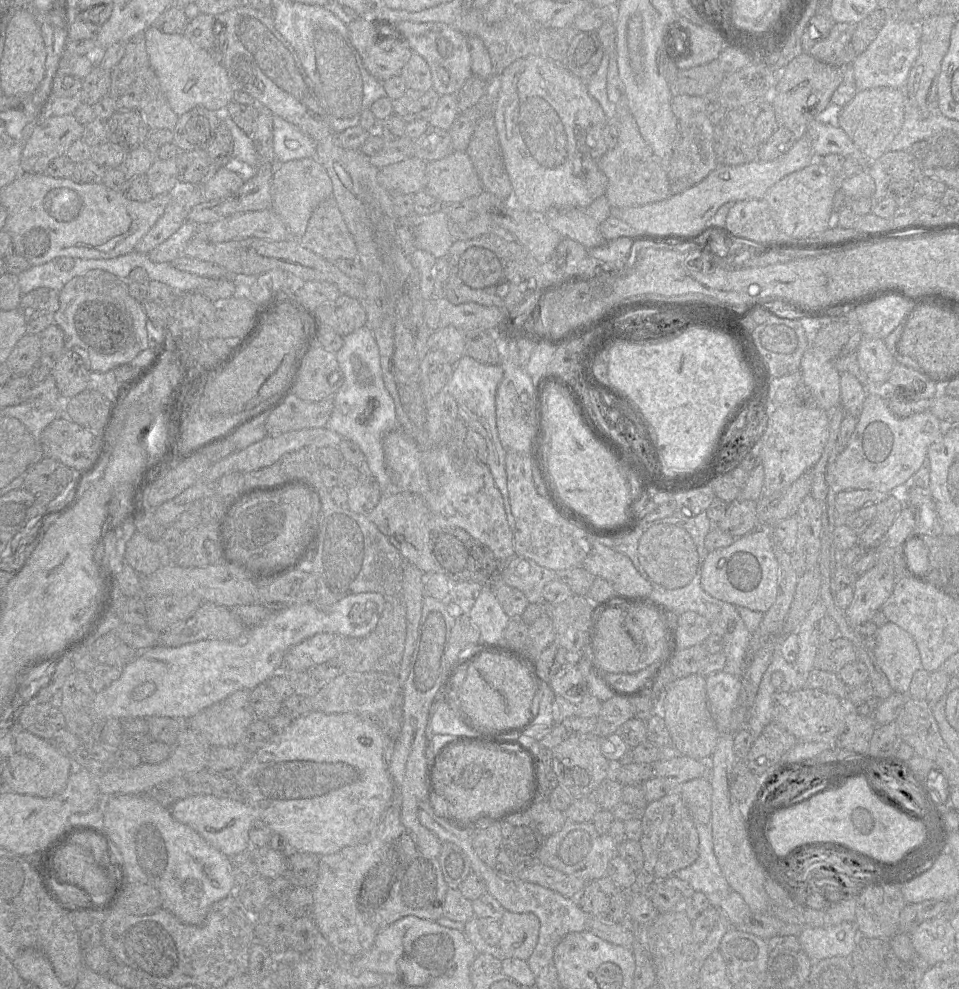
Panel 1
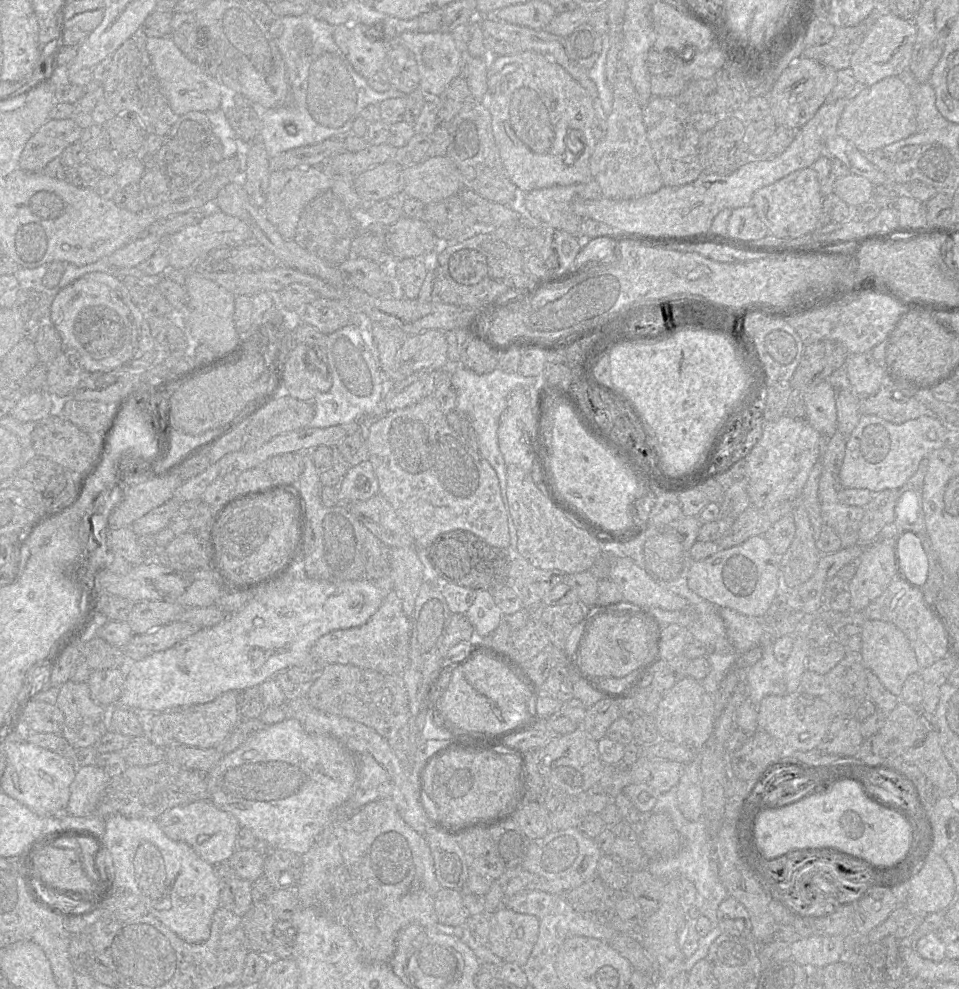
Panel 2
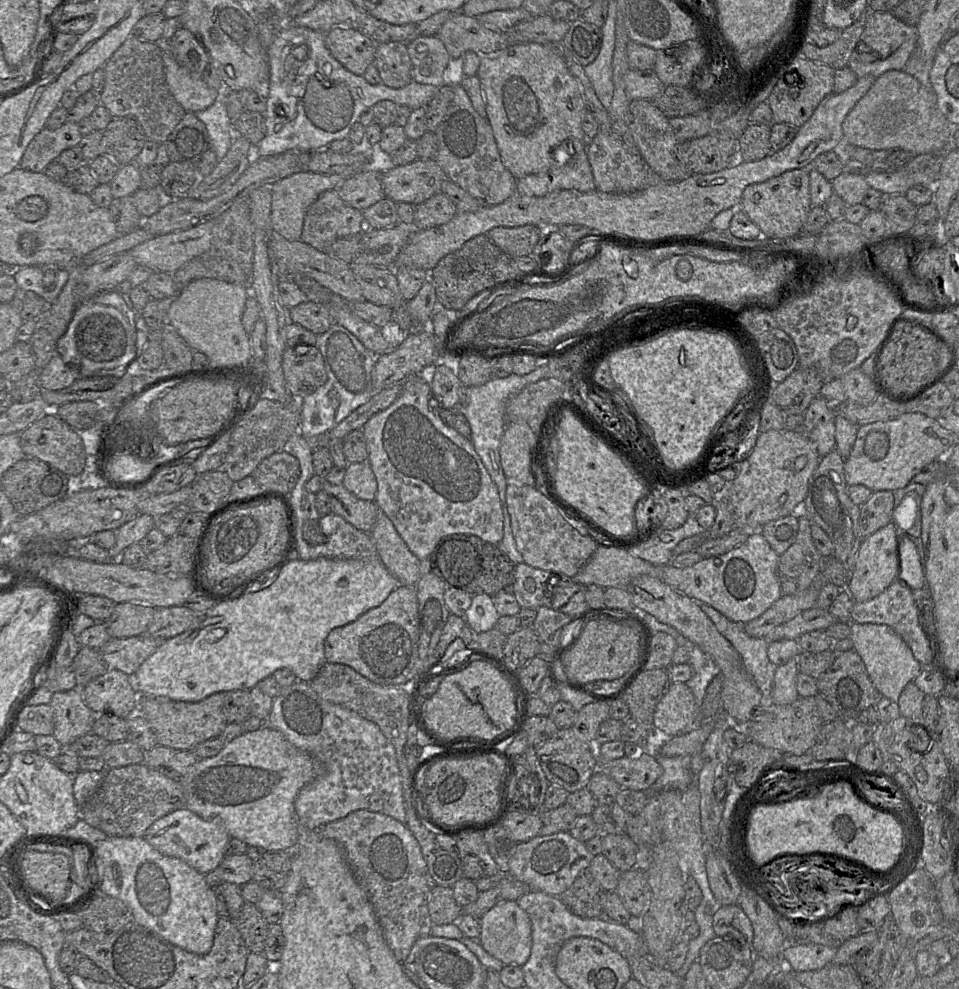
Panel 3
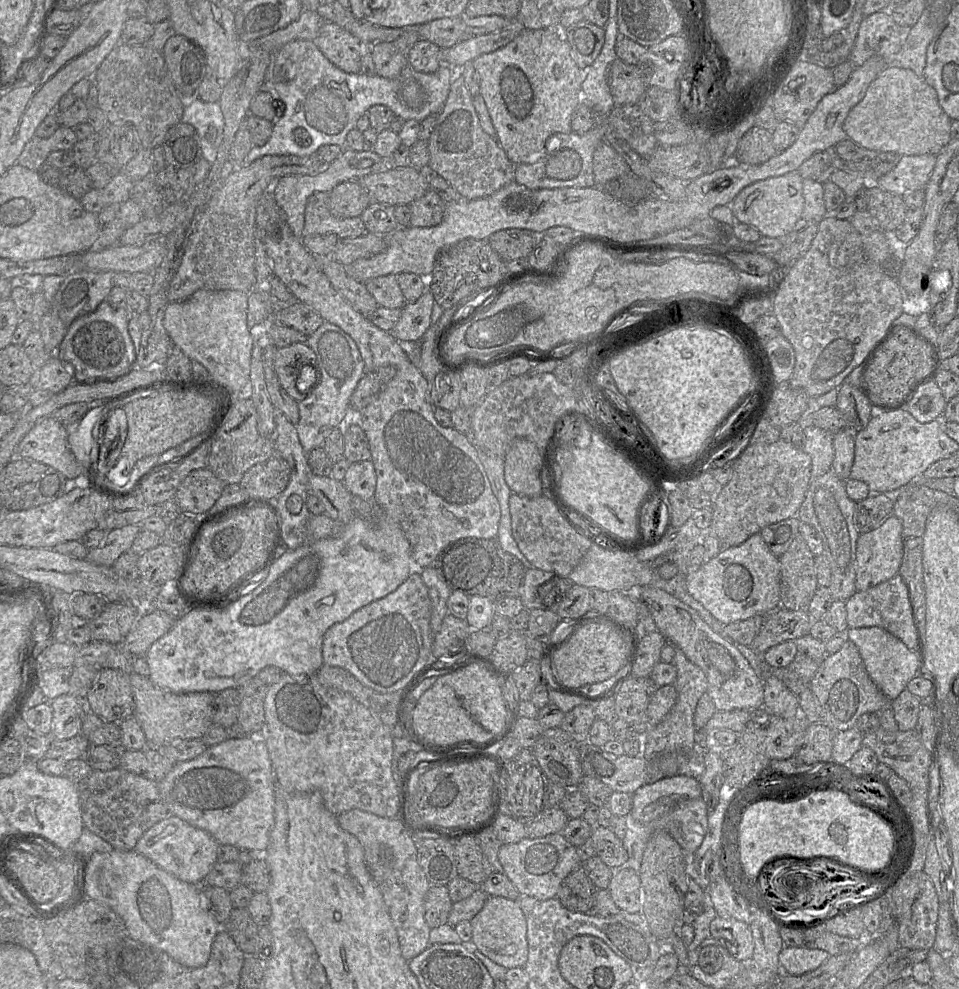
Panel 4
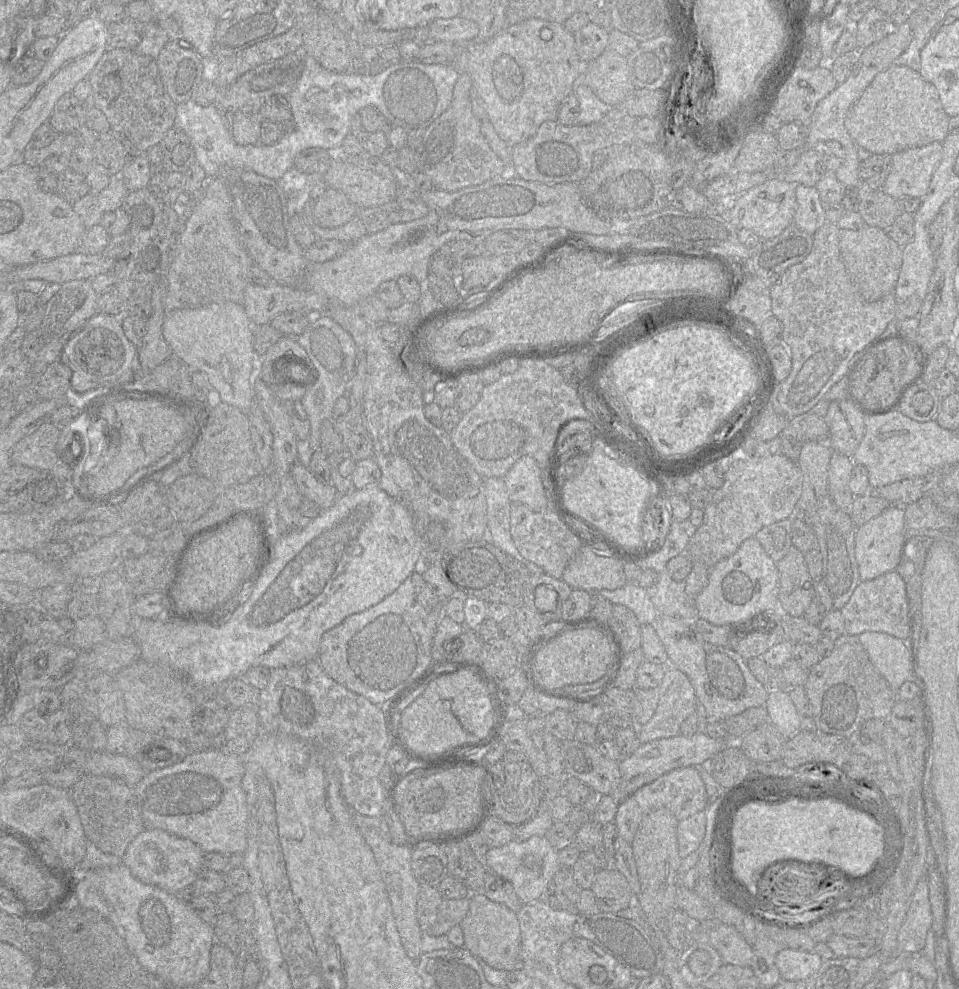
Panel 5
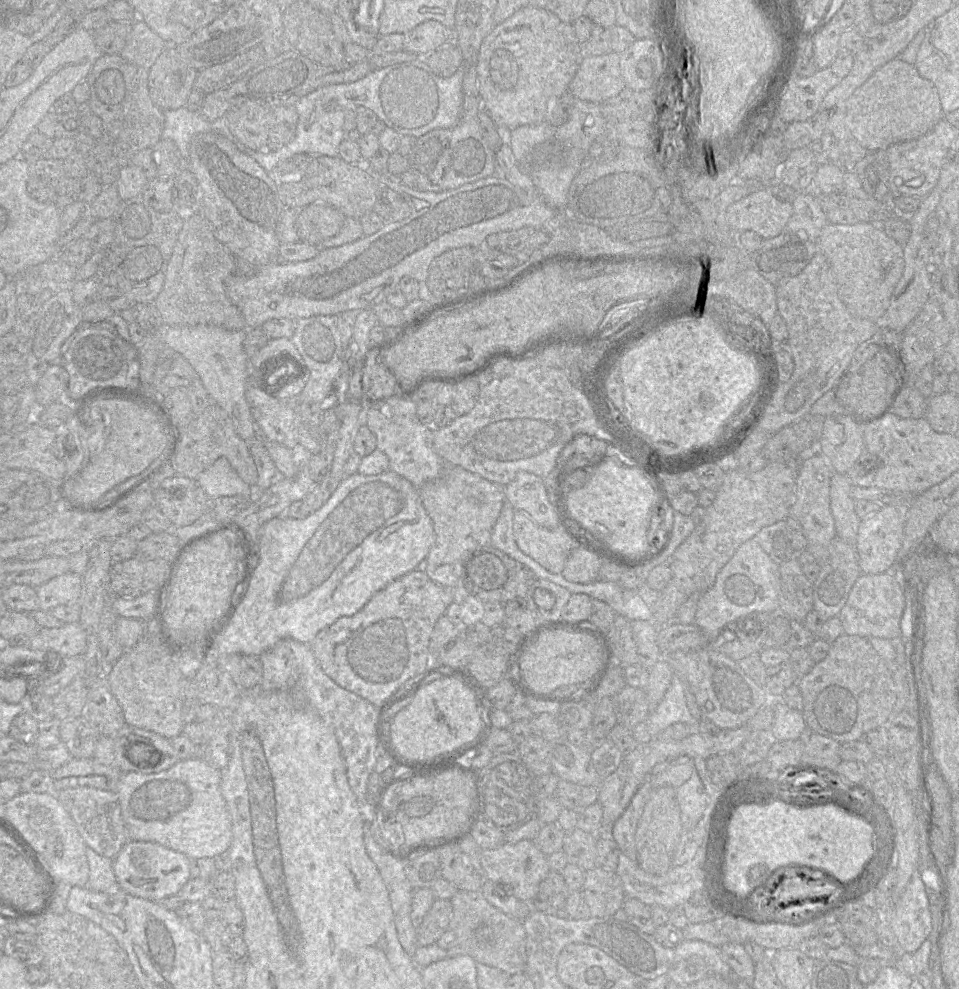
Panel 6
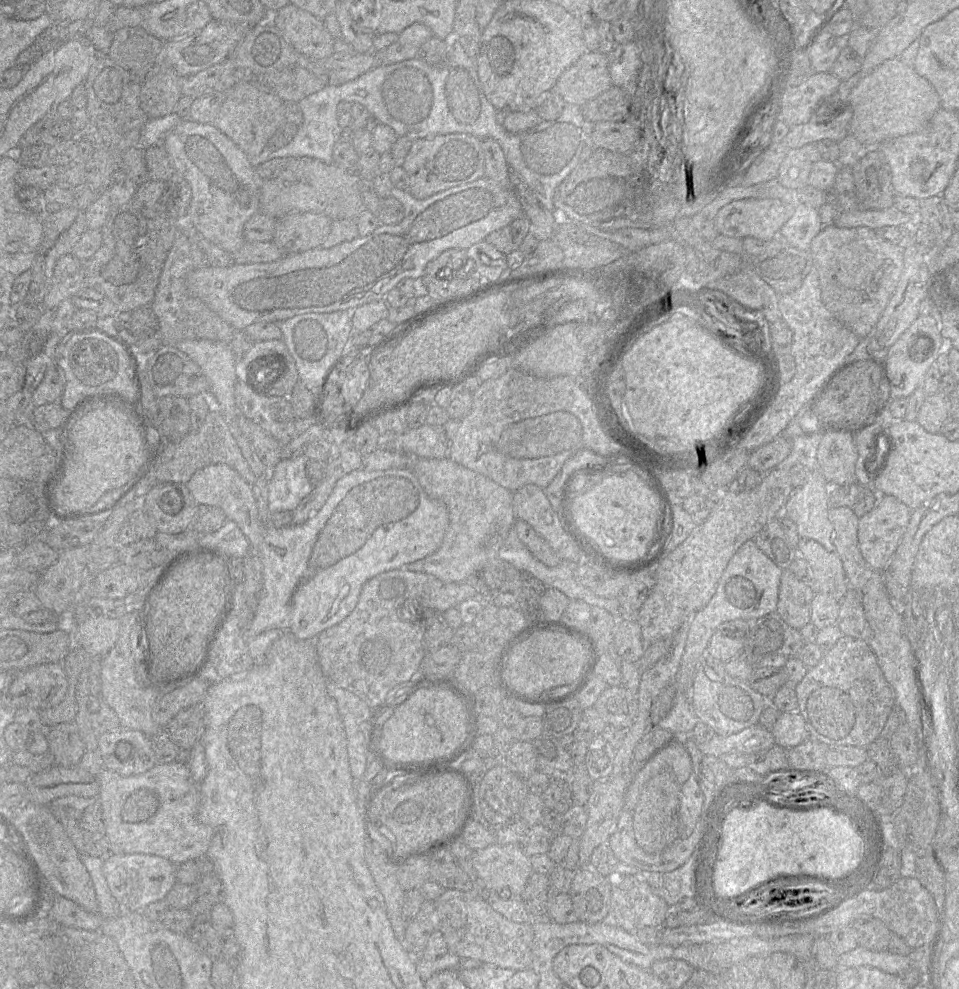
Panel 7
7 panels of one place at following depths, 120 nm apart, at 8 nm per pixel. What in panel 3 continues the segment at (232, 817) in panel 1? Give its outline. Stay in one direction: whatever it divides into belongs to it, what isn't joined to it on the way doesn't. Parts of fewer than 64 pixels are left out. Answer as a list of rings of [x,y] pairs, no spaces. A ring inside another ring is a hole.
[[[187,808],[177,809],[153,822],[142,837],[165,856],[178,858],[205,875],[215,870],[227,855],[231,839],[218,821],[204,819]]]

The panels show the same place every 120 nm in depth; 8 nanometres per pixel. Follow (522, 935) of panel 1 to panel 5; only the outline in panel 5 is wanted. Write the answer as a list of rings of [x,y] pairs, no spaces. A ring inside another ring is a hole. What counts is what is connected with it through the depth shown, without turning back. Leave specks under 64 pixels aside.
[[[483,893],[470,894],[467,915],[459,924],[464,935],[464,947],[476,958],[481,958],[494,969],[521,969],[521,930],[517,912],[490,900]]]

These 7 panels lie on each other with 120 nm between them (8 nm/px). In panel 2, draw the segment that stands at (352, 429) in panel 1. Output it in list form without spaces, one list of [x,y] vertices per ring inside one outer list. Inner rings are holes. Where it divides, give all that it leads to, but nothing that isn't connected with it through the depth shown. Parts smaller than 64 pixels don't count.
[[[351,323],[326,336],[324,352],[328,358],[332,386],[329,391],[314,397],[315,415],[309,427],[326,428],[361,422],[366,430],[369,422],[377,421],[386,414],[383,398],[388,384],[378,360],[371,354],[359,328]]]

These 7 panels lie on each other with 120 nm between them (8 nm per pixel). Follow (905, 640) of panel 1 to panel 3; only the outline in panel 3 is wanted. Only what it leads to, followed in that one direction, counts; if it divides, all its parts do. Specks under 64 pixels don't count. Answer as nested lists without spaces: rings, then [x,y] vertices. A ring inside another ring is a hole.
[[[851,623],[849,638],[852,640],[853,649],[862,659],[878,693],[897,703],[904,687],[913,681],[924,668],[915,659],[909,646],[894,630],[883,624]]]

